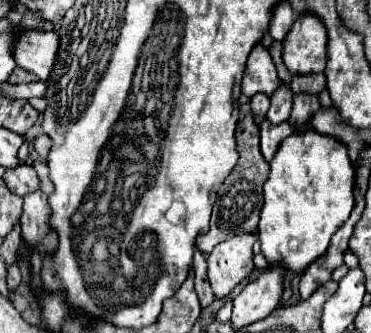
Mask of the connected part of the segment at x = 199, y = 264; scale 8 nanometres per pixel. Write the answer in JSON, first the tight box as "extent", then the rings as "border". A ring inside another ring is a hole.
{"extent":[194,252,214,308],"border":[[[200,252],[194,254],[194,290],[200,298],[200,306],[208,308],[214,302],[214,294],[210,290],[210,282],[206,276],[206,256]]]}

